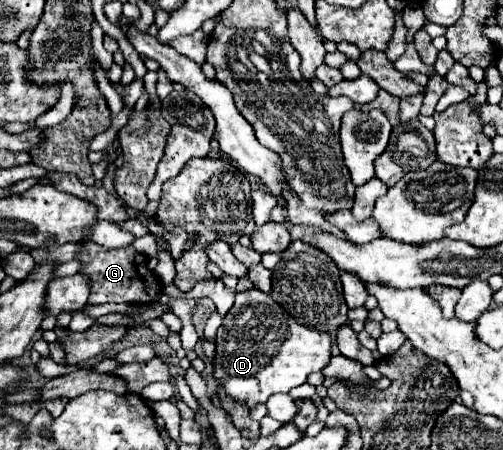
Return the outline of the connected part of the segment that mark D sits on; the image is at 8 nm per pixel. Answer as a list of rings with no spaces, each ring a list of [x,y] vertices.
[[[250,289],[236,295],[236,303],[218,327],[212,379],[236,403],[256,407],[274,393],[302,385],[310,373],[326,367],[332,357],[330,343],[328,333],[298,325],[268,293]]]

